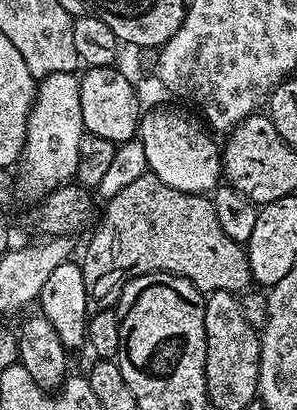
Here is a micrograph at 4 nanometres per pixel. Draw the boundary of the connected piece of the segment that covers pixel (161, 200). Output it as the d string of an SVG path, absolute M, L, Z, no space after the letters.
M146 174L137 178L135 182L131 182L129 186L125 186L119 194L105 204L105 207L102 210L104 210L103 224L96 226L95 233L92 234L91 241L88 242L87 249L83 252L83 260L81 259L87 299L96 309L110 309L112 305L118 301L123 285L129 283L133 278L144 276L145 274L153 274L154 272L168 272L174 276L185 278L192 286L199 289L199 291L204 294L210 294L216 292L217 290L243 294L252 287L253 281L251 278L251 271L249 270L247 249L244 245L233 242L233 238L229 238L229 234L225 234L225 230L221 230L221 222L217 222L215 208L212 206L210 199L208 199L206 195L197 192L182 192L181 190L173 190L173 186L165 186L165 182L161 182L161 178Z

